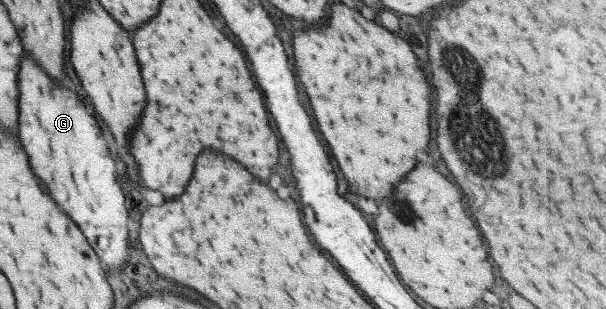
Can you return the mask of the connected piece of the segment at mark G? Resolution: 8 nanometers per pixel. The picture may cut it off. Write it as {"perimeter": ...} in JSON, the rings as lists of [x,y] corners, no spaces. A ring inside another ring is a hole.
{"perimeter":[[[27,53],[21,55],[17,78],[17,138],[31,171],[47,187],[47,195],[57,207],[85,235],[102,269],[115,271],[127,259],[127,209],[115,180],[115,163],[97,121],[74,92],[52,81]]]}

